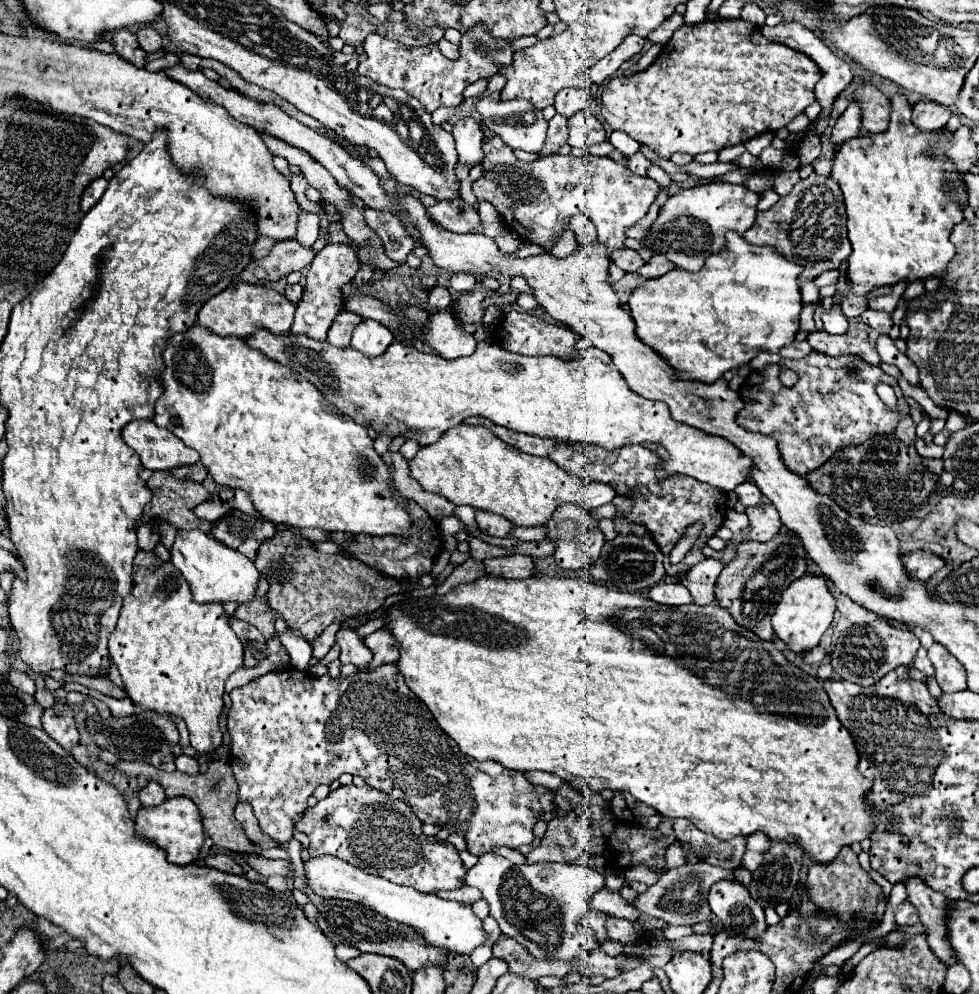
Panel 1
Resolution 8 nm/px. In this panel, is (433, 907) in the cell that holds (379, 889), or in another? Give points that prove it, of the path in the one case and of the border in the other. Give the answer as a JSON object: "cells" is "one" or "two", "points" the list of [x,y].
{"cells":"one","points":[[403,905]]}

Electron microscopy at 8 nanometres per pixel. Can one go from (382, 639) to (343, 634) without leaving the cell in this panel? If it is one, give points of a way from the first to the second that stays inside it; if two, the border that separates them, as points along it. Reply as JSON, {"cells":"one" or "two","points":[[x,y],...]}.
{"cells":"two","points":[[364,639],[364,643],[367,645],[367,648],[369,648],[369,650],[373,652],[373,659],[371,660],[371,663],[368,665],[367,668]]}

